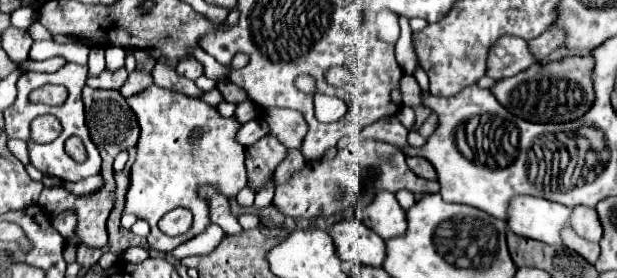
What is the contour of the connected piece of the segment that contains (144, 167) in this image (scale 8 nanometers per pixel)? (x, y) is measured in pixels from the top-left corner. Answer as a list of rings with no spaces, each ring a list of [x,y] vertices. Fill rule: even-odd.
[[[157,61],[153,69],[153,81],[155,85],[149,87],[149,91],[143,91],[141,95],[133,95],[127,99],[141,127],[141,135],[137,141],[137,159],[129,175],[129,189],[125,195],[123,213],[133,213],[139,219],[145,219],[151,225],[151,233],[147,235],[149,247],[167,253],[173,251],[177,245],[203,233],[211,225],[209,203],[197,195],[197,189],[201,185],[217,187],[217,193],[225,195],[227,199],[233,199],[247,185],[249,177],[249,187],[257,193],[271,179],[273,171],[287,157],[289,149],[281,141],[277,141],[275,135],[267,135],[251,147],[243,149],[243,145],[235,139],[237,131],[243,125],[235,117],[219,115],[219,111],[203,99],[193,99],[201,97],[203,91],[193,81],[177,75],[175,69],[171,69],[169,65]],[[195,127],[201,129],[201,137],[195,139],[191,147],[189,135]],[[175,207],[187,207],[193,211],[193,227],[183,235],[167,237],[165,233],[161,233],[161,229],[157,229],[157,223],[165,213],[169,213]]]

